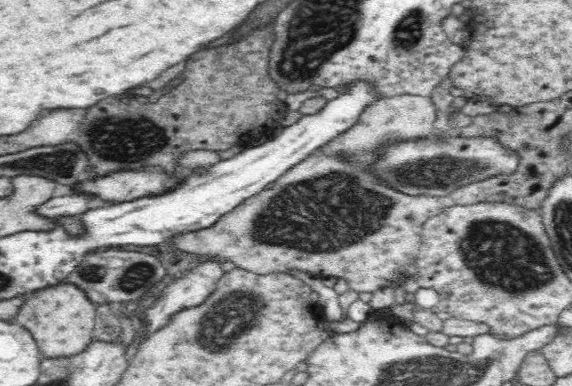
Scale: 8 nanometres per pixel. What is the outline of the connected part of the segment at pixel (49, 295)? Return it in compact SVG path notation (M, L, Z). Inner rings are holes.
M64 284L46 288L42 294L32 294L27 298L16 314L16 324L32 334L40 358L70 358L80 354L91 343L98 306L90 302L80 288Z

